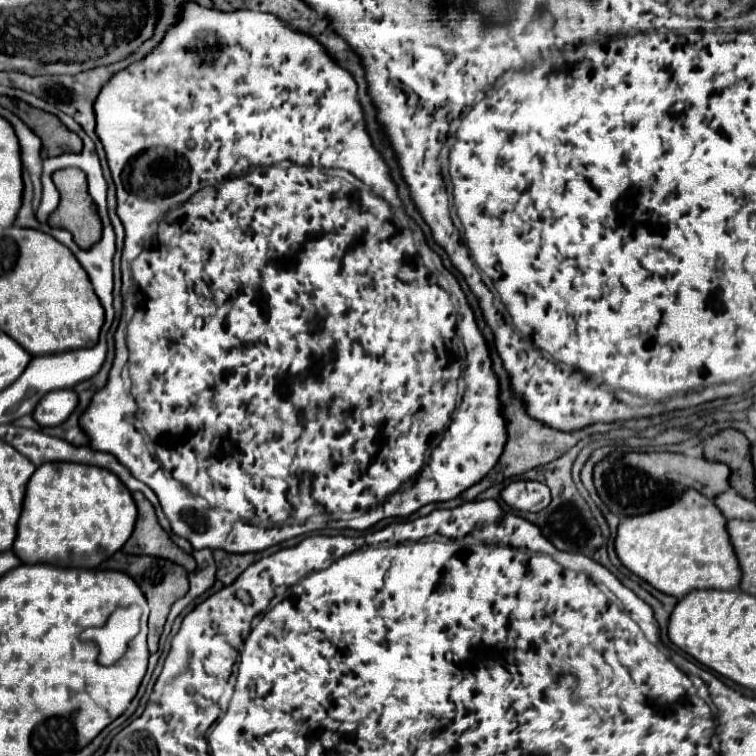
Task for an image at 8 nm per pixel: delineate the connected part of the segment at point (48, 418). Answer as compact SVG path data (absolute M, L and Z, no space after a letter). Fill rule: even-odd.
M74 390L64 392L48 392L36 406L36 412L32 412L32 418L40 426L60 426L76 408L78 396Z

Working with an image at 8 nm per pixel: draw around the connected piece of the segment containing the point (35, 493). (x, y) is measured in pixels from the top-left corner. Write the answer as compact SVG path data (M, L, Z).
M50 462L36 468L28 482L12 550L22 564L94 570L126 544L134 522L136 504L118 476L86 464Z

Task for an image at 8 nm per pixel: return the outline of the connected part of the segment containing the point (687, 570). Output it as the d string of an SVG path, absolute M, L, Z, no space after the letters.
M684 490L682 496L660 510L624 518L614 542L620 562L656 590L682 598L690 590L718 588L736 590L740 584L740 566L730 546L726 518L716 504L696 490Z

